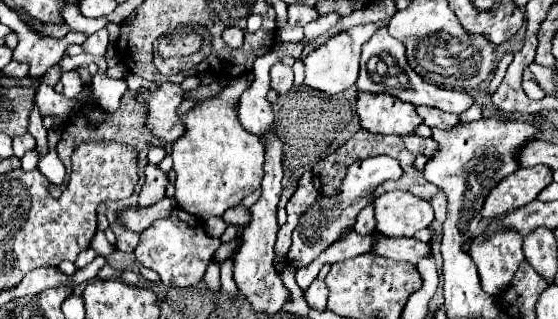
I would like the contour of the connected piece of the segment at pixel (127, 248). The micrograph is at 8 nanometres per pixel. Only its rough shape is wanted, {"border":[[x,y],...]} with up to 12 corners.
{"border":[[113,232],[121,252],[133,252],[137,248],[137,232]]}

